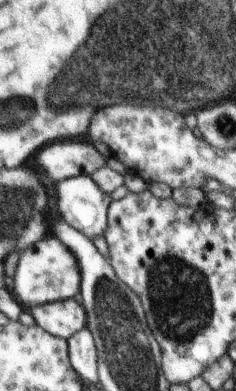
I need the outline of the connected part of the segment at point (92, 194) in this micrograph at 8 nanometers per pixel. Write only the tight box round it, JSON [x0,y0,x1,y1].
[51,175,111,239]

